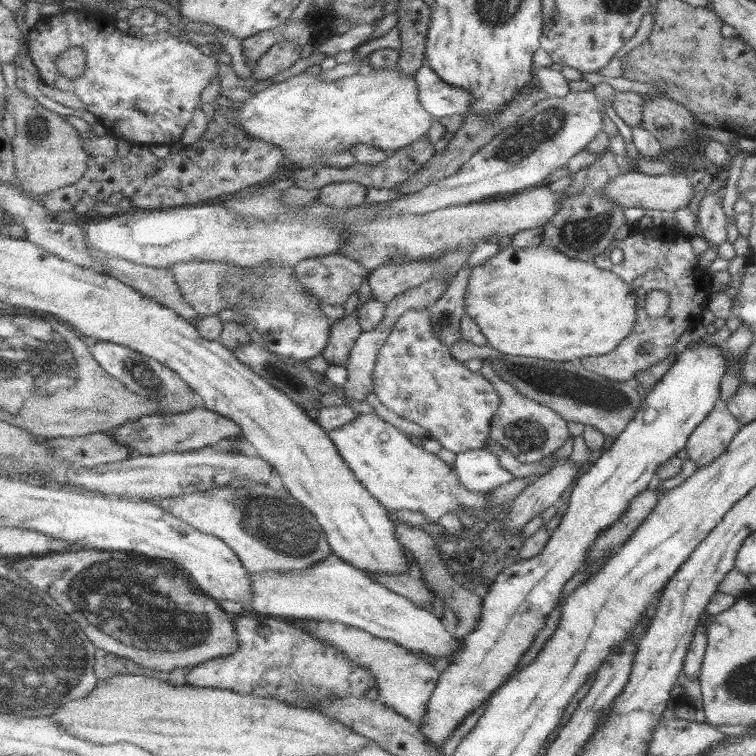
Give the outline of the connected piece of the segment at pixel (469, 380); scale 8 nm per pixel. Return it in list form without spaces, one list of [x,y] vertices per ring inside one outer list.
[[[429,309],[411,310],[403,314],[380,353],[374,378],[375,394],[390,411],[421,425],[429,437],[438,440],[448,450],[458,454],[482,449],[492,439],[493,420],[503,404],[500,391],[484,374],[473,372],[466,363],[452,356],[450,348],[436,334],[436,326]]]

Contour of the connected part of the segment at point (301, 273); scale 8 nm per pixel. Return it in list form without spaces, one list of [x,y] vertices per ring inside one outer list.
[[[342,253],[327,254],[306,258],[306,261],[294,268],[298,282],[304,283],[315,296],[320,296],[328,304],[346,304],[350,296],[362,288],[364,280],[369,279],[372,274],[362,263],[348,258]]]

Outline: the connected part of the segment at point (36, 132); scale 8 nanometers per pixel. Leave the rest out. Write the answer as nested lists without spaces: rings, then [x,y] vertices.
[[[13,88],[10,112],[17,122],[14,138],[16,166],[22,184],[34,194],[47,195],[55,190],[76,184],[88,171],[92,156],[86,152],[80,132],[64,115],[45,108],[36,98]]]

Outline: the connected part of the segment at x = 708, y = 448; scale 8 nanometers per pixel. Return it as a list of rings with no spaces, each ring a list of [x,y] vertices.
[[[721,405],[712,409],[708,416],[689,434],[685,449],[687,458],[698,468],[716,460],[741,429],[741,422]]]

